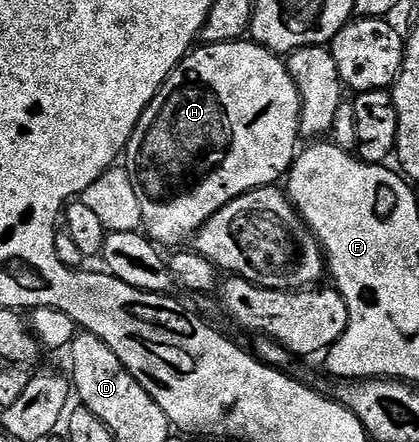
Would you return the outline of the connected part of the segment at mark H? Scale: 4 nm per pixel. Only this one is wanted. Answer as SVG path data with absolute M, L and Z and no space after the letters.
M250 38L225 42L224 44L203 44L188 52L187 57L179 63L179 67L171 71L171 76L163 83L161 90L153 98L153 102L141 114L141 118L131 135L131 141L127 144L125 167L133 178L133 190L137 190L137 198L141 202L142 231L159 246L164 246L163 244L186 245L183 243L186 240L188 243L195 233L201 230L201 226L206 220L213 218L213 214L217 214L217 210L221 210L229 202L233 202L237 197L244 196L245 193L258 188L278 185L288 175L291 165L295 162L297 149L301 144L300 114L301 98L299 91L282 55L262 48L260 44L256 44Z

